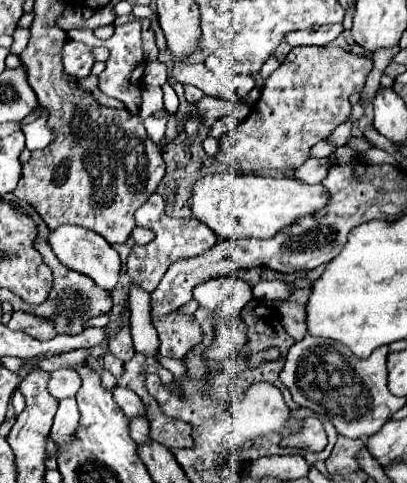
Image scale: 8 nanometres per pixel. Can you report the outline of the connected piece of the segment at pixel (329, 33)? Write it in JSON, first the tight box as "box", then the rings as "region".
{"box":[285,25,343,47],"region":[[[313,25],[311,29],[301,29],[295,33],[287,33],[285,41],[291,47],[299,47],[299,45],[327,45],[333,39],[339,37],[339,33],[343,31],[343,25]]]}

